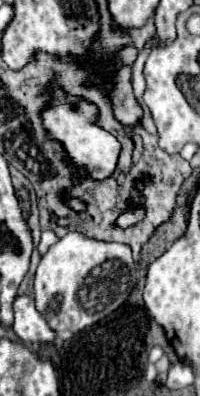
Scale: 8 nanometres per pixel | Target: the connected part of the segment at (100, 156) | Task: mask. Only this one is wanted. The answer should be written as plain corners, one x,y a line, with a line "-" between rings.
54,87
50,107
42,115
44,115
44,127
46,127
48,135
52,135
54,139
60,139
64,143
64,149
68,151
68,155
72,159
72,167
86,167
90,177
104,179
104,177
112,175
112,171
116,169
120,143
108,131
94,125
96,113
98,113
98,109
94,105
90,105
82,99
76,99
76,97
68,97
62,89

